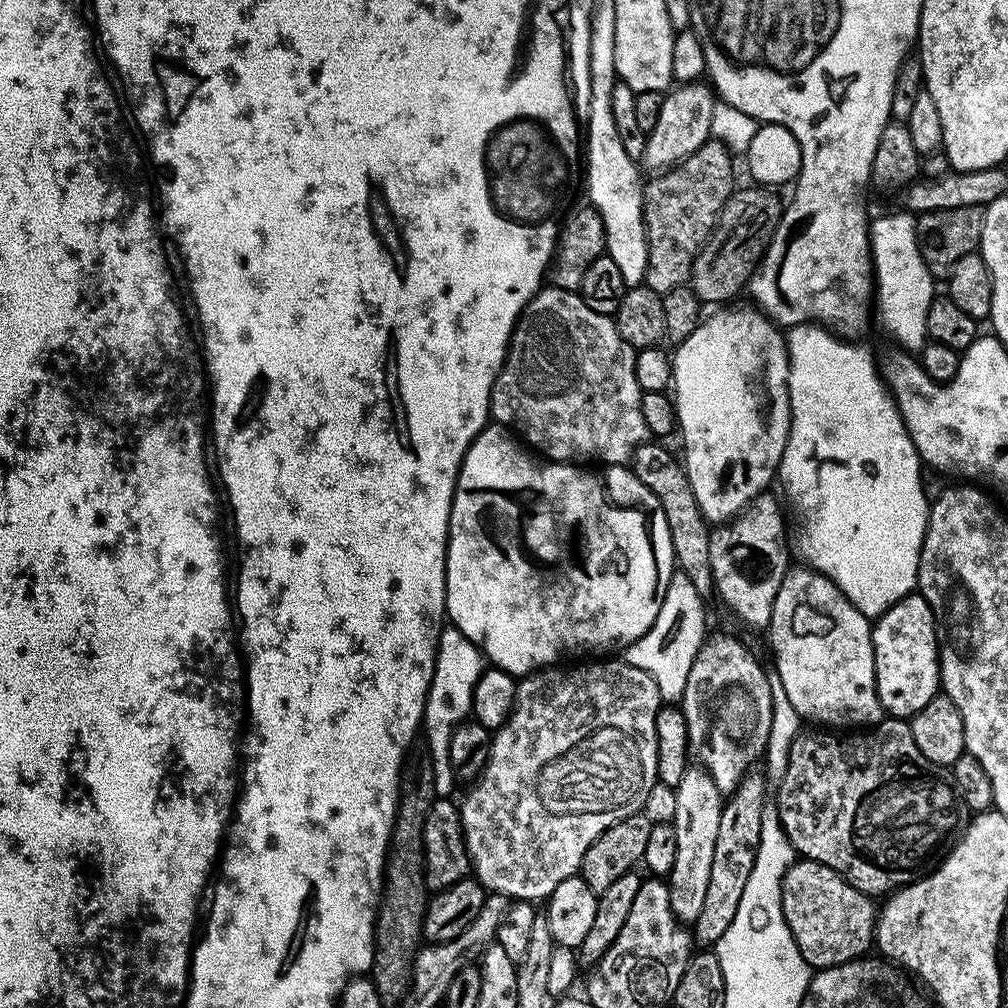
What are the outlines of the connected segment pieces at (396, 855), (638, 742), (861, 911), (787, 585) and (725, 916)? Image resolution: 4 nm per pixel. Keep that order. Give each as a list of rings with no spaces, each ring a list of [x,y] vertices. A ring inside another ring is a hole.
[[[427,754],[409,755],[400,769],[400,789],[396,817],[388,839],[388,859],[384,862],[384,886],[380,907],[376,910],[374,939],[376,953],[372,959],[370,979],[381,1005],[399,1005],[410,987],[413,959],[422,944],[424,912],[428,909],[429,889],[424,882],[424,827],[426,814],[437,799],[432,760]]]
[[[592,658],[589,664],[572,664],[569,668],[565,666],[549,666],[543,670],[537,670],[521,679],[516,685],[516,697],[512,706],[512,713],[508,716],[508,721],[501,728],[495,729],[491,733],[490,743],[488,745],[488,756],[484,760],[484,766],[480,769],[478,775],[471,781],[472,789],[464,796],[464,801],[459,801],[460,809],[460,829],[464,831],[464,845],[468,848],[468,858],[470,861],[471,871],[474,873],[475,879],[480,881],[481,889],[487,890],[489,893],[511,898],[513,901],[526,900],[529,902],[547,901],[548,895],[554,890],[554,886],[558,886],[558,882],[562,882],[566,878],[577,875],[580,871],[580,863],[584,860],[586,850],[593,844],[617,820],[624,819],[626,813],[636,814],[643,809],[646,802],[646,794],[650,794],[650,790],[656,785],[656,771],[658,770],[658,738],[654,730],[654,718],[658,714],[658,710],[662,706],[660,695],[658,694],[658,686],[656,679],[648,672],[643,672],[638,666],[630,666],[627,660],[623,658]]]
[[[800,858],[789,866],[780,887],[780,905],[786,926],[790,926],[790,934],[809,969],[833,968],[861,959],[867,953],[864,951],[873,947],[878,915],[873,897],[850,886],[822,862]]]
[[[807,566],[799,567],[793,567],[785,576],[774,598],[772,621],[766,629],[766,635],[772,639],[772,656],[776,659],[775,679],[782,682],[782,690],[786,690],[786,698],[790,698],[794,710],[798,710],[801,721],[813,720],[816,723],[813,725],[827,726],[832,730],[852,730],[857,726],[879,724],[886,713],[876,689],[869,617],[861,614],[842,595],[834,581]]]
[[[749,770],[738,782],[736,791],[723,801],[718,818],[718,838],[714,841],[714,860],[710,862],[710,882],[706,885],[706,899],[702,901],[702,910],[694,922],[694,940],[700,946],[715,946],[726,934],[726,926],[734,922],[734,914],[738,914],[738,902],[742,902],[742,890],[746,890],[746,878],[750,878],[750,870],[754,866],[754,858],[758,850],[758,842],[762,832],[762,814],[766,807],[764,795],[770,787],[763,771]]]

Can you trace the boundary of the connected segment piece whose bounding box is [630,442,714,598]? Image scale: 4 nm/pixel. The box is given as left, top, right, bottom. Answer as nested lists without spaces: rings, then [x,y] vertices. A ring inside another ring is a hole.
[[[645,442],[632,449],[630,471],[638,478],[638,482],[642,482],[642,486],[646,486],[646,490],[650,490],[650,494],[654,494],[654,498],[660,500],[674,546],[676,568],[686,578],[690,578],[694,590],[698,590],[701,598],[708,598],[708,595],[711,597],[714,592],[710,570],[710,528],[700,512],[681,461],[677,457],[675,460],[660,444],[663,443]]]

